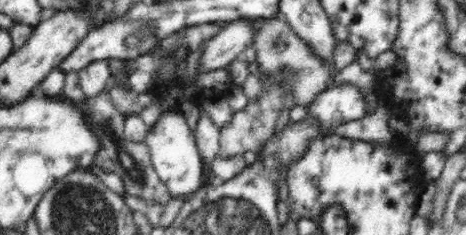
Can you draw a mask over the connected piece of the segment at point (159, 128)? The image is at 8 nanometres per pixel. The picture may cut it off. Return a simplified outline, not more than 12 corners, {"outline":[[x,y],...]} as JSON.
{"outline":[[183,112],[162,113],[144,142],[173,197],[203,186]]}

